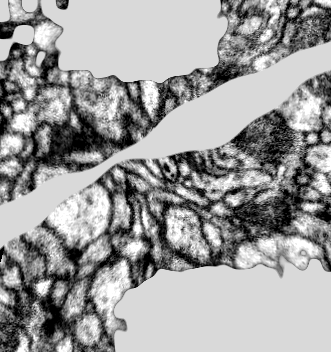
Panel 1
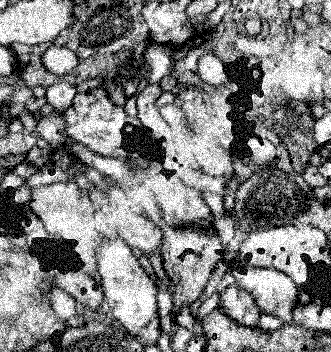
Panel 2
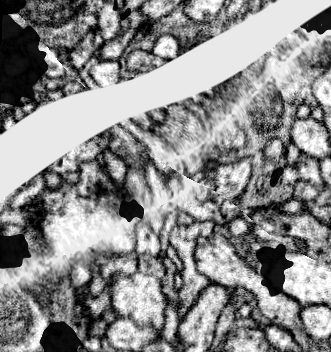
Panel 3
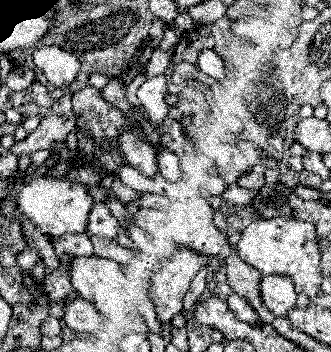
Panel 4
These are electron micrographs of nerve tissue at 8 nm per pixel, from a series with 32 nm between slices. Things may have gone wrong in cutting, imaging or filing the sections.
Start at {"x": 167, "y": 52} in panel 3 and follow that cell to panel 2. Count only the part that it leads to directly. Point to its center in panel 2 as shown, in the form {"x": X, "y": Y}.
{"x": 211, "y": 68}

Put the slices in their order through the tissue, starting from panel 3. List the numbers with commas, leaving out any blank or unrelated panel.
3, 4, 1, 2

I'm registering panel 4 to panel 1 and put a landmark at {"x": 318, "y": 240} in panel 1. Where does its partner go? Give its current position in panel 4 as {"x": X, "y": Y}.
{"x": 318, "y": 224}

